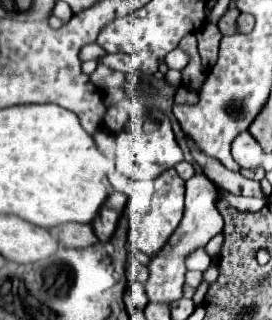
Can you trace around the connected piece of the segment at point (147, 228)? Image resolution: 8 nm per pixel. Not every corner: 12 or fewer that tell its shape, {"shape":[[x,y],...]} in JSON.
{"shape":[[176,169],[154,179],[136,247],[146,255],[180,225],[184,181]]}

